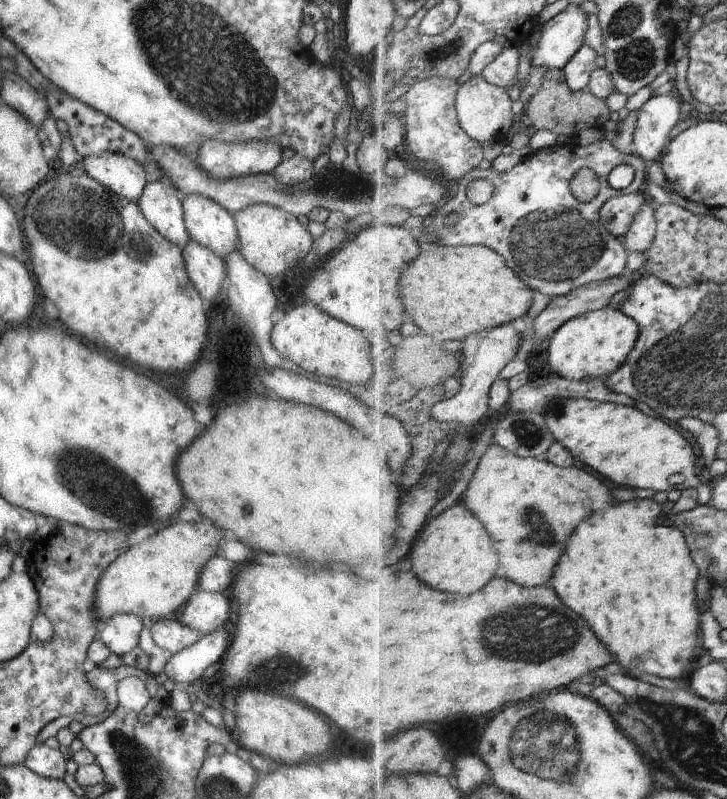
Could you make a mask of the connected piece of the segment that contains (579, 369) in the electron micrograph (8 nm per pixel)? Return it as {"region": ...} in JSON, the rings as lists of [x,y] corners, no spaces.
{"region":[[[608,307],[567,322],[550,337],[550,362],[556,374],[577,381],[606,379],[626,364],[641,338],[641,325],[624,311]]]}

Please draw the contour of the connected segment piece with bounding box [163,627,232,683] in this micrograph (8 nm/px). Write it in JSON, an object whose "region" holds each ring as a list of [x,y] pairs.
{"region":[[[224,627],[206,633],[198,642],[173,653],[163,671],[175,682],[192,683],[203,679],[222,660],[231,640]]]}

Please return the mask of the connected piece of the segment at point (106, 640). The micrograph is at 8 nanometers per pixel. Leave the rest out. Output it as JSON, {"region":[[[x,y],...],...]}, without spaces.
{"region":[[[120,613],[111,616],[102,624],[98,637],[111,652],[121,656],[138,646],[143,628],[144,623],[139,616]]]}

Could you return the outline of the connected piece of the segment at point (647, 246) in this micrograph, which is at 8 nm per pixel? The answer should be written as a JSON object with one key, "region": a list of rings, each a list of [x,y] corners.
{"region":[[[646,204],[625,236],[625,247],[645,254],[654,246],[658,227],[657,210]]]}

